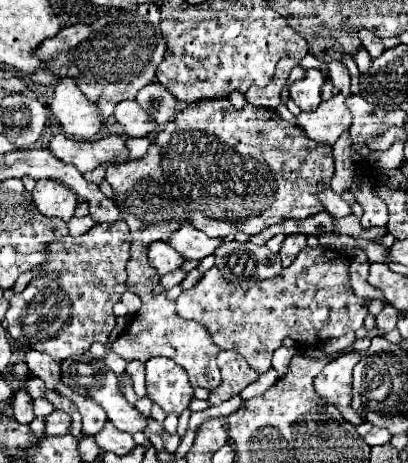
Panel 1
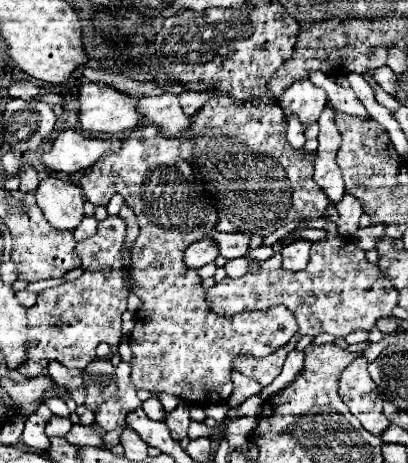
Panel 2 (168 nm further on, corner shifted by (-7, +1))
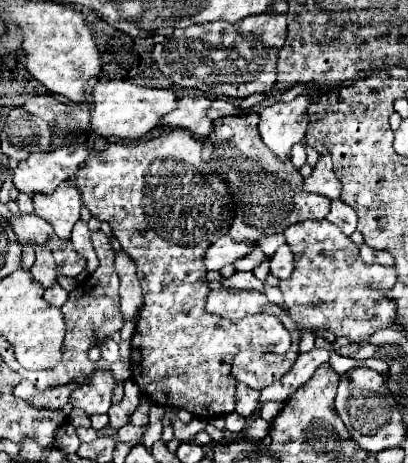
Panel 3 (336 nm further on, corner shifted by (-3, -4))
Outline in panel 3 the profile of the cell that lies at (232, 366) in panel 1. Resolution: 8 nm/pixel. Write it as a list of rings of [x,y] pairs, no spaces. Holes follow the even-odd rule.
[[[238,383],[238,387],[236,387],[236,413],[244,415],[244,417],[252,417],[254,411],[258,409],[258,403],[260,403],[260,391],[256,391],[244,383]]]

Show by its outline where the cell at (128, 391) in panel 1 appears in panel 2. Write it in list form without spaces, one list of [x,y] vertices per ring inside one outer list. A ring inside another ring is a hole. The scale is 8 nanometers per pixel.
[[[121,361],[116,366],[116,378],[118,378],[120,394],[114,396],[114,398],[110,398],[110,400],[106,400],[104,404],[100,404],[98,410],[94,412],[96,426],[100,426],[106,432],[122,428],[126,424],[124,418],[126,418],[128,410],[138,408],[142,404],[140,398],[136,396],[136,390],[134,390],[134,386],[132,386],[130,380],[130,364]]]

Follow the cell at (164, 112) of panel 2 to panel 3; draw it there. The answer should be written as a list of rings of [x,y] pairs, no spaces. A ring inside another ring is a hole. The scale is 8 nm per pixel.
[[[190,91],[190,95],[184,95],[178,103],[178,109],[168,113],[164,117],[164,125],[174,129],[190,131],[196,137],[208,137],[214,129],[214,121],[208,117],[210,101],[218,99],[214,93],[206,91]]]

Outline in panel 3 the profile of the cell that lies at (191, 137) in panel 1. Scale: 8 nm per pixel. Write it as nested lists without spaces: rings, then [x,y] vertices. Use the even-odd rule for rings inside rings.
[[[256,113],[218,119],[214,131],[204,139],[204,153],[214,157],[216,175],[226,175],[232,179],[232,187],[228,189],[232,189],[230,195],[238,201],[230,227],[230,235],[234,239],[258,241],[260,237],[282,233],[292,223],[306,219],[326,219],[330,213],[330,199],[304,193],[304,177],[294,169],[292,161],[280,161],[262,143]]]

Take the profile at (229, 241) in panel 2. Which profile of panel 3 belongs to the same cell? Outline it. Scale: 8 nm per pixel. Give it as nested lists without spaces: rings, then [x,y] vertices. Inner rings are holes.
[[[256,247],[250,255],[246,255],[244,259],[238,259],[234,265],[238,271],[254,271],[254,267],[258,267],[262,261],[266,261],[266,255]]]

